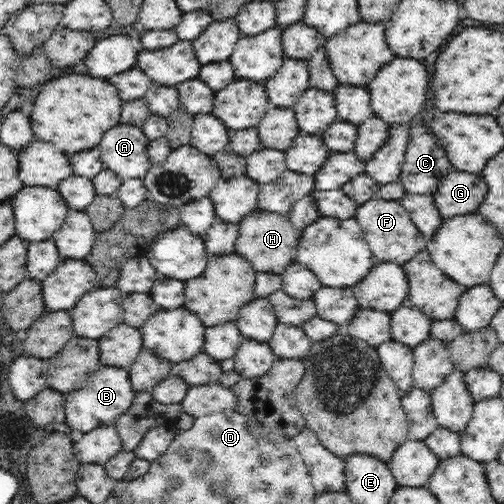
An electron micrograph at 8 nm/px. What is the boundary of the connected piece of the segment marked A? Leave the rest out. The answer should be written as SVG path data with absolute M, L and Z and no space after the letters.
M119 123L98 144L103 166L122 180L144 179L151 166L146 153L149 142L140 126Z

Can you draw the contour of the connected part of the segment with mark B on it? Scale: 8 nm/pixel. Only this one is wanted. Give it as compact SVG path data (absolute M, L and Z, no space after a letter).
M101 366L75 391L65 394L61 419L73 430L90 432L96 427L114 425L118 416L132 406L135 394L130 383L129 372L125 368Z

